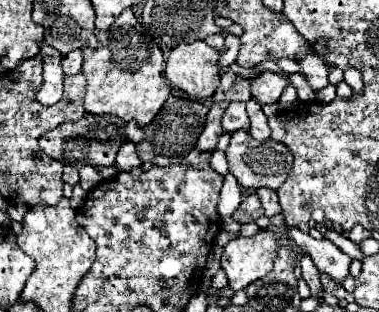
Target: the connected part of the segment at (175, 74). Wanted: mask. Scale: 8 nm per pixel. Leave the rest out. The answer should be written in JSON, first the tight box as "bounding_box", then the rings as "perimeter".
{"bounding_box":[165,41,219,101],"perimeter":[[[205,41],[179,43],[171,49],[165,65],[165,77],[191,99],[203,101],[211,97],[219,85],[217,59],[217,49],[209,47]]]}

